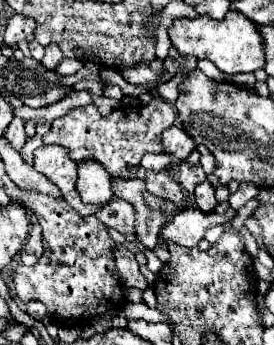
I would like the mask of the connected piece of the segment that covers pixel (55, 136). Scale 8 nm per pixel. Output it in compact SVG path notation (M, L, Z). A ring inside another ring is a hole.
M150 101L148 105L114 109L108 117L102 117L94 105L74 107L64 117L52 121L50 133L42 137L46 145L62 145L68 149L72 161L96 159L114 177L134 177L144 153L162 153L162 131L176 119L174 109L166 101Z

